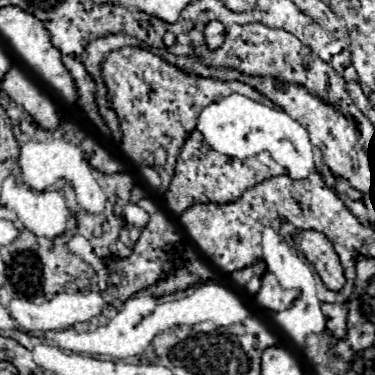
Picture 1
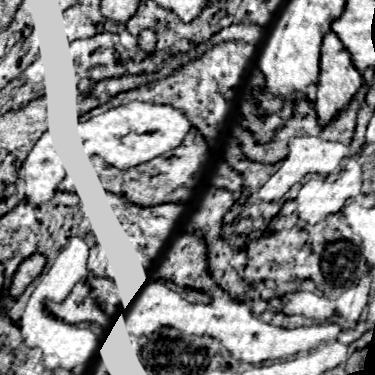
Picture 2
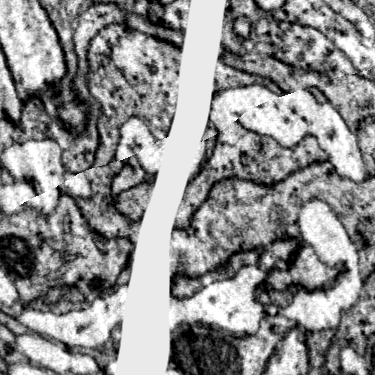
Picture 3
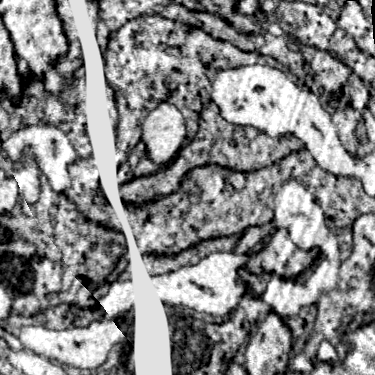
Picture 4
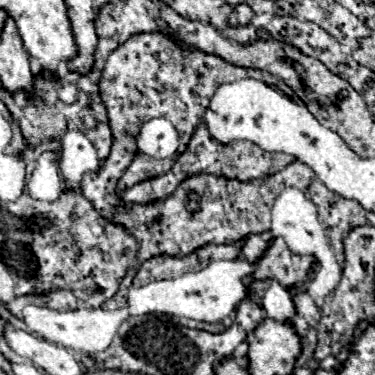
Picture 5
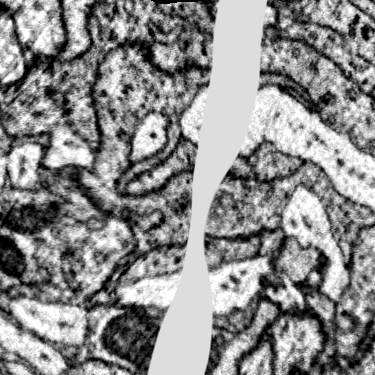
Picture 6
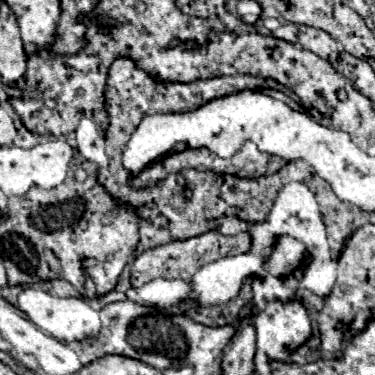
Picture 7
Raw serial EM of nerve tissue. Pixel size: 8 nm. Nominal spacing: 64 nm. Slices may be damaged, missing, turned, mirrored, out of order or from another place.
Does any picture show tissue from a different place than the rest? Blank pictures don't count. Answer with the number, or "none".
none

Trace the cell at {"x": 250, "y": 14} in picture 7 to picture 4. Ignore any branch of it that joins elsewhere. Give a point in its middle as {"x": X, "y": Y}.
{"x": 248, "y": 5}

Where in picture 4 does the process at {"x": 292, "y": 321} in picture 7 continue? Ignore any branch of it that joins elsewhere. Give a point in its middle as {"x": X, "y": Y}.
{"x": 266, "y": 356}

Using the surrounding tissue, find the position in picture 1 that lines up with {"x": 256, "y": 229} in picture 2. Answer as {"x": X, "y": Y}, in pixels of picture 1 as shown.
{"x": 104, "y": 235}

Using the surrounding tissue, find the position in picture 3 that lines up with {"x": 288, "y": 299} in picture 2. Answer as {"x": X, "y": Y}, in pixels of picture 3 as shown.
{"x": 64, "y": 292}

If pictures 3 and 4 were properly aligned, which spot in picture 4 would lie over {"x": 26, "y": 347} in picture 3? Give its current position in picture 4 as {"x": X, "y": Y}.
{"x": 26, "y": 368}

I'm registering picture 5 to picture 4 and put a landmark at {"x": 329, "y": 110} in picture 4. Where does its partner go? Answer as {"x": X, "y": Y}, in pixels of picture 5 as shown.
{"x": 326, "y": 122}

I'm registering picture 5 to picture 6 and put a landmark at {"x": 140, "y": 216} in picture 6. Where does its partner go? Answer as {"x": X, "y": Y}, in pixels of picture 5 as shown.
{"x": 143, "y": 216}

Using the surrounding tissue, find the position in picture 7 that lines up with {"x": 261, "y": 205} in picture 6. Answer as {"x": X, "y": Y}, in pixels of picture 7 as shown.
{"x": 247, "y": 203}

